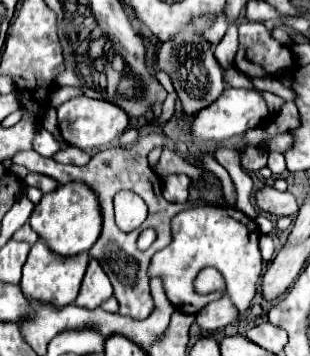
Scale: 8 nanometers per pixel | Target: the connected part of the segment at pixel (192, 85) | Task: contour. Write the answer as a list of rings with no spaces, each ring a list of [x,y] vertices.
[[[196,17],[196,21],[192,21],[172,41],[160,43],[156,55],[156,67],[170,75],[170,81],[178,93],[178,99],[182,103],[182,117],[196,115],[202,107],[216,101],[224,91],[222,67],[214,57],[214,47],[202,39],[202,31],[208,29],[208,25],[212,25],[212,17]]]

